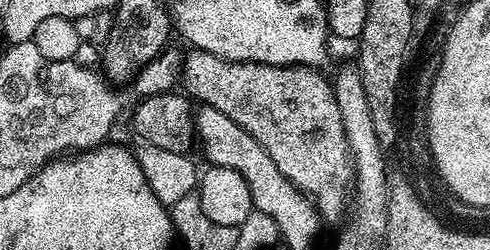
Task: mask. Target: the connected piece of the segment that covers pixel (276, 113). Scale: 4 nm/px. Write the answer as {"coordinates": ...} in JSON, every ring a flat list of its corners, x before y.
{"coordinates":[[196,49,188,53,190,55,184,56,179,76,183,87,185,83,184,90,198,104,219,109,219,113,227,113,227,117,231,117,235,125,251,133,251,137,255,137,255,141,259,141,259,145,267,149,267,157,275,161,279,173,283,173,283,177,287,177,291,185,295,185,312,199,322,220,326,224,337,222,340,224,346,218,347,208,351,203,353,159,349,155,347,135,343,133,339,105,335,105,332,82,328,78,324,79,320,70,311,67,280,67,266,63,231,61,215,57,215,53]]}

